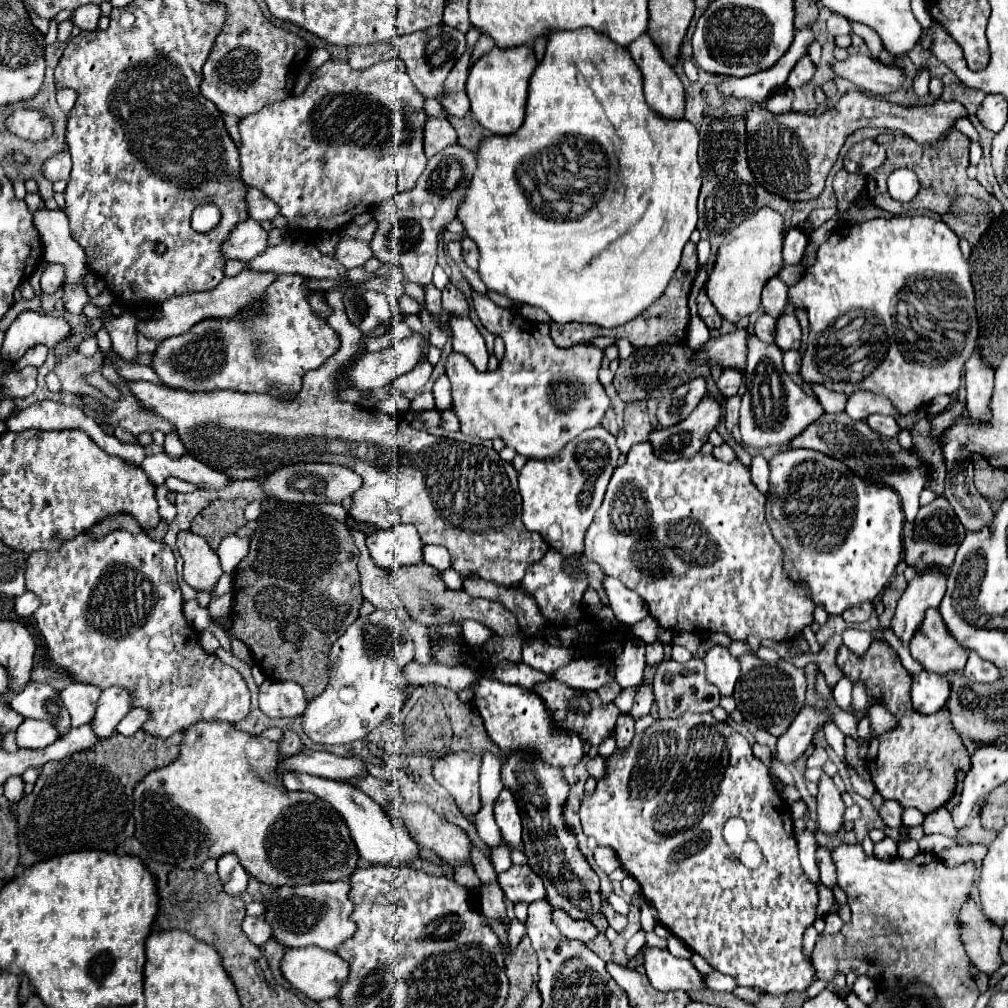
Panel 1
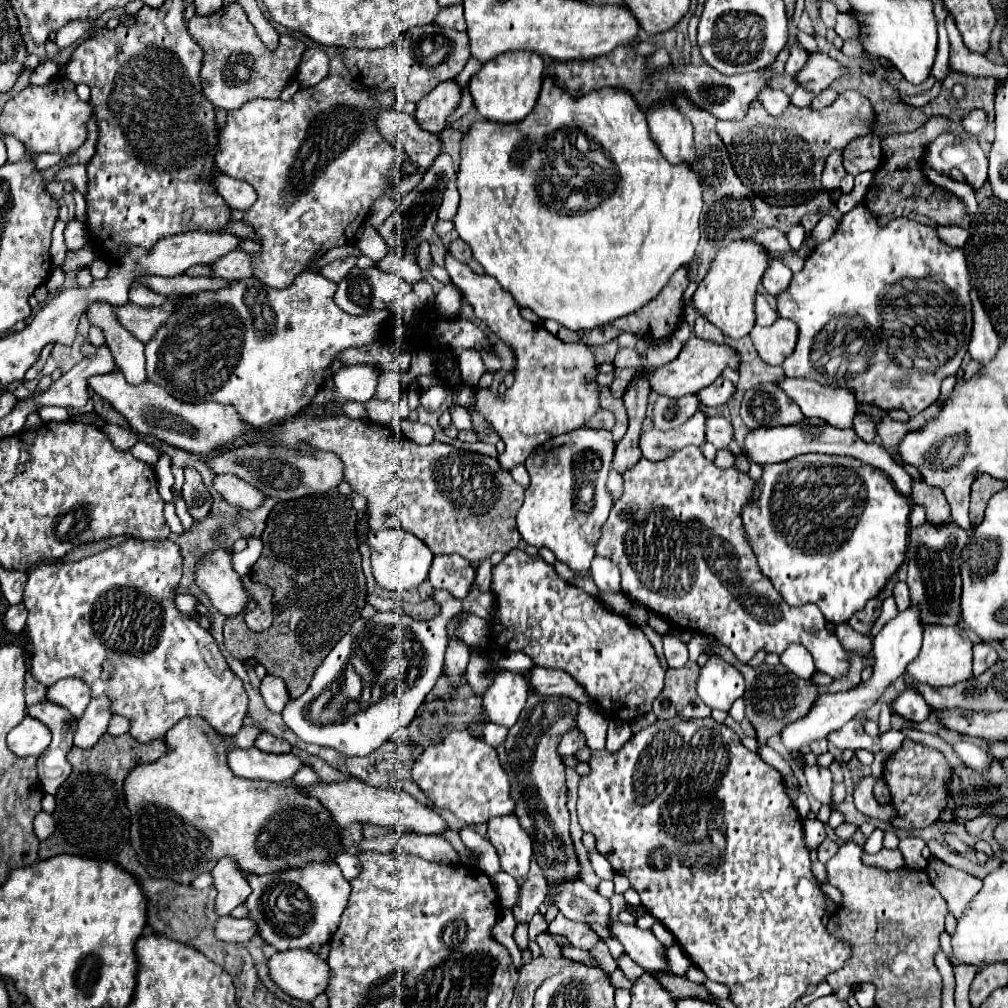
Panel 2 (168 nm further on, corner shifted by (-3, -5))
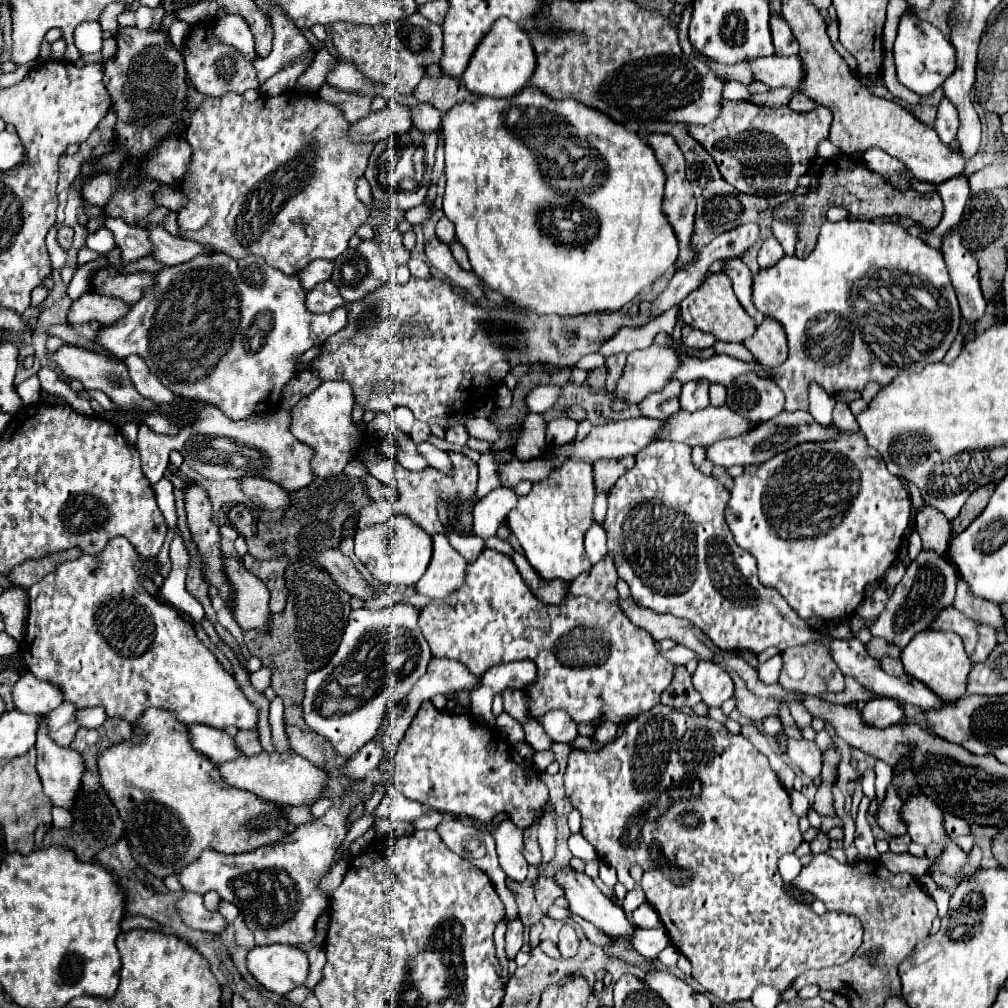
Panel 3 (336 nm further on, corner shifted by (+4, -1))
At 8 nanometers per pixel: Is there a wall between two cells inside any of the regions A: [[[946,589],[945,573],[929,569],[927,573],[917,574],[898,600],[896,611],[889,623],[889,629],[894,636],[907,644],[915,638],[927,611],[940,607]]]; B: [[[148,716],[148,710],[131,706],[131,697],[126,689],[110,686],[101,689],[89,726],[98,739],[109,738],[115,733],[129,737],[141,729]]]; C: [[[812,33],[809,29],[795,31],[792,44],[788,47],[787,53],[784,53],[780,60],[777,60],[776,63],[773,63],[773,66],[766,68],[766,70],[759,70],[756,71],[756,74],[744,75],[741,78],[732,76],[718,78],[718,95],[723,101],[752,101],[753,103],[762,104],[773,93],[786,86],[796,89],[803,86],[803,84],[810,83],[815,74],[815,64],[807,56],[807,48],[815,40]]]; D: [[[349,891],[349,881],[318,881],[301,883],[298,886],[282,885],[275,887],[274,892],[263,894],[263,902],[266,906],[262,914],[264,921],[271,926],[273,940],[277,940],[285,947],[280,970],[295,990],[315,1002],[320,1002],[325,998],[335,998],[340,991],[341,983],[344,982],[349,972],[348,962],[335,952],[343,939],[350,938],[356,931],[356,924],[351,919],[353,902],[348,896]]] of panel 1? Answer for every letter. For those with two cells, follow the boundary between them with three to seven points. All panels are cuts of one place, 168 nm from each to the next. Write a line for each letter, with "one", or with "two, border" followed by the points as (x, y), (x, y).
A: one
B: two, border (133, 707), (115, 726), (117, 732)
C: two, border (806, 55), (803, 55), (792, 66), (785, 80), (786, 85)
D: two, border (285, 947), (300, 947), (312, 944), (334, 951)

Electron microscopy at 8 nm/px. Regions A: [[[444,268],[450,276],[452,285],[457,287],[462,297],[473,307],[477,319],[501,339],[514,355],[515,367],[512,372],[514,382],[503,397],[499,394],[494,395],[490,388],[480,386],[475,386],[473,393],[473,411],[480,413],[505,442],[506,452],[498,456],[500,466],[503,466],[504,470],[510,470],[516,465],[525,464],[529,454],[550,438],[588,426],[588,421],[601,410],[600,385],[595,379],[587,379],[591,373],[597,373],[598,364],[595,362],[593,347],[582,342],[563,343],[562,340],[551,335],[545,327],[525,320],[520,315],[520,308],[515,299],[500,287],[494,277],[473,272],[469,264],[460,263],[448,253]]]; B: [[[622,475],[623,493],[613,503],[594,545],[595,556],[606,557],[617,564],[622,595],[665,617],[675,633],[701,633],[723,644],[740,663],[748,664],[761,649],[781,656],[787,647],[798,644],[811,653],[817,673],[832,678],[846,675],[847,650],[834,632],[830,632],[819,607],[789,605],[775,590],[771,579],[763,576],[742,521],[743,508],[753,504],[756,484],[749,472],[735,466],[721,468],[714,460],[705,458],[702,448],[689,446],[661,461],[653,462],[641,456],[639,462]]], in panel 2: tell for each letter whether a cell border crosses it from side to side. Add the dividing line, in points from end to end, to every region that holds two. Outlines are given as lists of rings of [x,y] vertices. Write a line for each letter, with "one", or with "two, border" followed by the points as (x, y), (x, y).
A: one
B: one

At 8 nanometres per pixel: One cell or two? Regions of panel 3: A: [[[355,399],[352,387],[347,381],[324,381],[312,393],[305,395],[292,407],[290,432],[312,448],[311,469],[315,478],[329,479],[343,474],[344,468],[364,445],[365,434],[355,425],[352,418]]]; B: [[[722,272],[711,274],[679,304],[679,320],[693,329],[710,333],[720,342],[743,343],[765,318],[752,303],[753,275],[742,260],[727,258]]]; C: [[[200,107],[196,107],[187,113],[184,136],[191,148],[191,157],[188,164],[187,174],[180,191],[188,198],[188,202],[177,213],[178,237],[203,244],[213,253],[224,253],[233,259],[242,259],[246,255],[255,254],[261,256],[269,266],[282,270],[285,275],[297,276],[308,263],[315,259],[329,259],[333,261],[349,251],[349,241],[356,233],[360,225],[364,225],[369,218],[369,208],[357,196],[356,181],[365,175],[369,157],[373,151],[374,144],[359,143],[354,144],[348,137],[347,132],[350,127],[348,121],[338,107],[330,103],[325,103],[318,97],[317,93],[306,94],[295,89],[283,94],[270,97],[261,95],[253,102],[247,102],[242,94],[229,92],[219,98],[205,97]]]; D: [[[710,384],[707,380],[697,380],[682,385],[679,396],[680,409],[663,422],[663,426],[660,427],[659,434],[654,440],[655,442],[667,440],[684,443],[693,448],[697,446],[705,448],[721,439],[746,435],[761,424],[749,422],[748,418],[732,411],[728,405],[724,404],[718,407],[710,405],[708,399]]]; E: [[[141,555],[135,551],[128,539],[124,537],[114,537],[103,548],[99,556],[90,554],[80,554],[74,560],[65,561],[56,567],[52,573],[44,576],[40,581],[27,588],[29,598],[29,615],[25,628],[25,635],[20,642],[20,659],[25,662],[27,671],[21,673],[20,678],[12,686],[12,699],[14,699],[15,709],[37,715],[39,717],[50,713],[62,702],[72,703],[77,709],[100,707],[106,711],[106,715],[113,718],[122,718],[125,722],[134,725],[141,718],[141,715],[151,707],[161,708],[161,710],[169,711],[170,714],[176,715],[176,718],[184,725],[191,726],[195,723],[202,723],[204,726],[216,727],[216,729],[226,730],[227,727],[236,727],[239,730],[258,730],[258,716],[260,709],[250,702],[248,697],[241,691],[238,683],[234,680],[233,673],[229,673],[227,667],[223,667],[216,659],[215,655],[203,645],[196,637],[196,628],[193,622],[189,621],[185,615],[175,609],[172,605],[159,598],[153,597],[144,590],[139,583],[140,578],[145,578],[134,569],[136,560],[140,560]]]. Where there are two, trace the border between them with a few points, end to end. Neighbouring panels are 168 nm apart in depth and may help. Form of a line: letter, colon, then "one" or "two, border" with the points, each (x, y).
A: one
B: two, border (722, 272), (731, 281), (732, 290), (741, 306), (757, 323)
C: one
D: two, border (710, 405), (693, 411), (680, 408)
E: two, border (26, 671), (56, 686), (61, 691), (63, 701)

